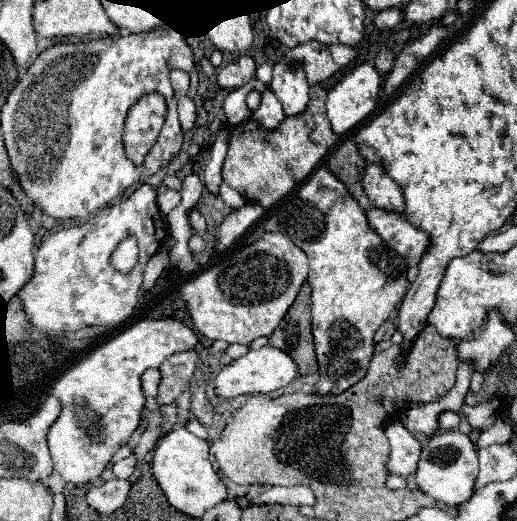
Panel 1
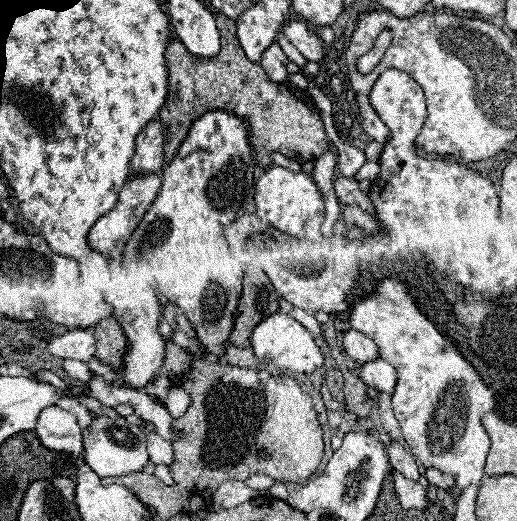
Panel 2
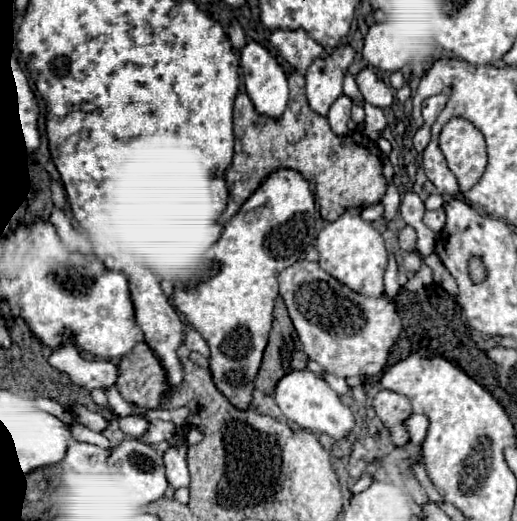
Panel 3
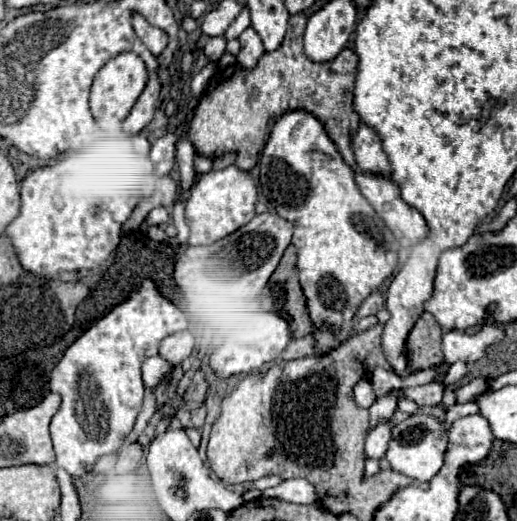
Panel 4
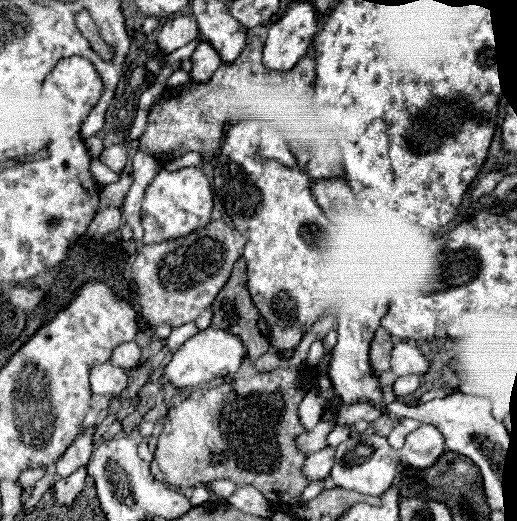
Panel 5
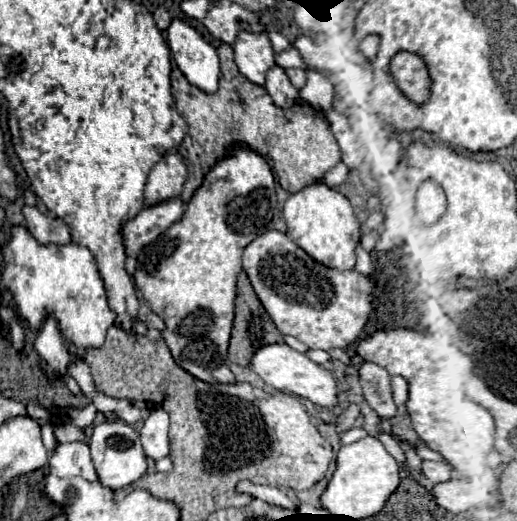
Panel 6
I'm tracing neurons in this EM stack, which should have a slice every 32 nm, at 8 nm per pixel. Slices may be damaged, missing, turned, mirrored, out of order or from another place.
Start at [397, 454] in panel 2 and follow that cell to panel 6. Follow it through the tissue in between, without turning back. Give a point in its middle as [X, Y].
[437, 471]

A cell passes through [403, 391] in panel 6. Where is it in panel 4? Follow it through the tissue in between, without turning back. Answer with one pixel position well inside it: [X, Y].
[154, 368]

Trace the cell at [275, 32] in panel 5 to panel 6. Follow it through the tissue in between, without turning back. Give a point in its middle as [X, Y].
[198, 63]

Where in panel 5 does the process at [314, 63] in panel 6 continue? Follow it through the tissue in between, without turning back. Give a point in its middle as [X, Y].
[180, 30]

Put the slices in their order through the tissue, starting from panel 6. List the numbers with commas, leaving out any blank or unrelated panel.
6, 1, 3, 4, 2, 5

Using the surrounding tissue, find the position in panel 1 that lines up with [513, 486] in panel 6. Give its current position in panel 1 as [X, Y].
[39, 511]

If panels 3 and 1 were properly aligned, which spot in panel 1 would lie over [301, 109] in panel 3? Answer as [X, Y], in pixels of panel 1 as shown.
[312, 114]

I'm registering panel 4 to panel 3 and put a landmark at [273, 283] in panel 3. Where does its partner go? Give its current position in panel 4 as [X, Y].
[298, 234]

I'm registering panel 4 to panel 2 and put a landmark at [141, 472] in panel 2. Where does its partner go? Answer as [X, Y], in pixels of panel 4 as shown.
[389, 473]

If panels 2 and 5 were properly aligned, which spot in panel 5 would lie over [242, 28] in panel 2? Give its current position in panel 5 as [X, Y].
[239, 38]

